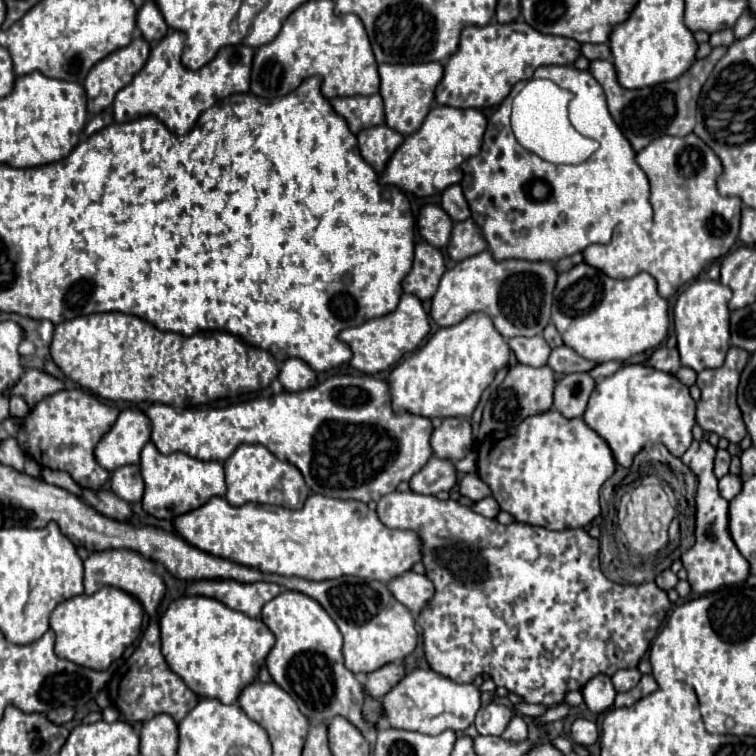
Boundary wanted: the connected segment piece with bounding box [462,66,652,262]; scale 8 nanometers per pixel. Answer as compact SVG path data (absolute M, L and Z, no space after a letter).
M542 66L534 72L534 78L548 78L556 82L558 86L570 90L574 94L568 114L572 116L572 126L580 134L594 138L600 142L600 148L582 164L550 164L536 154L530 154L526 148L522 148L510 128L510 108L512 98L524 88L526 82L518 82L510 96L498 106L498 110L490 116L488 128L484 134L484 144L480 154L468 158L462 164L464 180L462 190L470 204L472 220L482 232L482 238L488 244L488 250L496 262L504 260L530 260L530 262L556 262L564 256L582 252L590 244L608 244L612 230L616 224L624 220L632 222L652 222L652 206L648 202L650 186L646 174L640 170L640 166L634 160L634 150L630 142L626 142L626 136L618 130L616 122L610 118L610 112L606 108L606 98L602 86L594 80L594 76L588 70L578 70L574 66Z

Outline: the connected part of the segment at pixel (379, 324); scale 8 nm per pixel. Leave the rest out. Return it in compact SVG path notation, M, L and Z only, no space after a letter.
M402 294L394 312L380 316L380 318L366 320L364 324L360 324L356 328L346 328L340 332L338 340L346 342L350 346L350 350L352 350L350 366L352 368L356 368L364 374L376 374L376 372L390 368L404 354L418 348L418 344L424 340L424 336L428 332L430 332L428 314L426 314L420 298L416 298L414 294Z

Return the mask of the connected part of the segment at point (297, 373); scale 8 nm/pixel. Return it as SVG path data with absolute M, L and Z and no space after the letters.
M288 358L282 364L280 376L278 376L284 390L288 390L288 392L306 390L306 388L310 388L310 386L314 386L318 382L316 378L318 378L316 372L306 362L302 362L300 358Z

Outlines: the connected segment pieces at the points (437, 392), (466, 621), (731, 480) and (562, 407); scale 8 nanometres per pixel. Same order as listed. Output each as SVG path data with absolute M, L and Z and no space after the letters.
M482 312L466 316L462 322L440 328L422 348L404 358L388 376L392 410L410 412L426 418L464 416L470 418L482 392L490 386L496 372L508 364L510 346L494 330Z
M390 492L380 498L378 502L378 518L388 526L388 528L400 528L400 530L412 530L418 532L420 544L422 544L422 564L426 568L428 580L434 584L436 592L430 598L430 602L422 608L418 614L416 622L422 628L422 640L424 640L424 652L426 652L426 662L434 672L438 672L444 678L450 678L458 684L472 684L476 676L488 674L496 686L504 686L506 690L518 694L524 702L528 704L544 704L546 708L556 708L564 704L564 698L572 690L582 690L584 684L598 676L606 674L612 676L620 668L636 668L644 652L648 650L652 638L658 634L668 610L670 610L670 600L666 590L658 588L656 582L646 582L638 586L622 586L610 582L602 570L600 570L600 560L598 560L598 540L592 538L584 528L576 530L546 530L540 526L528 526L520 522L512 522L508 526L498 524L496 520L484 518L480 514L474 514L468 506L462 506L460 502L454 500L438 500L436 496L424 496L424 494L414 494L414 492Z
M726 474L724 478L718 480L718 490L720 490L720 496L726 498L726 500L732 500L742 488L742 480L738 476L732 476L732 474Z
M586 372L566 374L554 388L554 408L566 418L582 416L594 384L596 382Z

